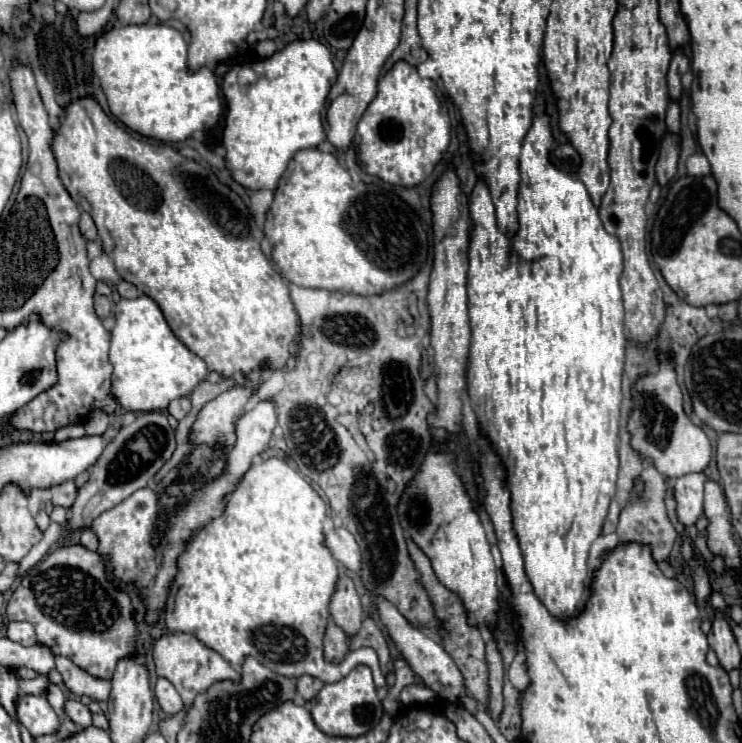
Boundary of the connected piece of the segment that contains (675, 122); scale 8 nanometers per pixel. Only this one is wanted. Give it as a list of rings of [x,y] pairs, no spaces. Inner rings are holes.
[[[676,102],[668,104],[668,112],[666,112],[666,126],[670,134],[680,134],[680,108]]]

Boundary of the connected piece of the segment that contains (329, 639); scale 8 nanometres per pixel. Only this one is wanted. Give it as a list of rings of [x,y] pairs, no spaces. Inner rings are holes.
[[[330,620],[326,628],[326,636],[324,636],[324,658],[332,664],[340,664],[346,652],[348,652],[348,638],[344,630]]]

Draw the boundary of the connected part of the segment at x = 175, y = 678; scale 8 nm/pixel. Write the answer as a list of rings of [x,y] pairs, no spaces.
[[[174,632],[174,634],[166,634],[162,636],[152,650],[154,656],[154,664],[156,664],[156,672],[160,678],[166,678],[174,684],[174,688],[178,690],[178,694],[182,696],[186,708],[192,706],[194,696],[200,692],[206,692],[212,684],[222,682],[222,680],[230,680],[234,684],[240,682],[240,670],[236,670],[234,666],[230,666],[218,652],[206,648],[202,642],[198,642],[198,638],[194,638],[192,634],[182,634],[182,632]]]

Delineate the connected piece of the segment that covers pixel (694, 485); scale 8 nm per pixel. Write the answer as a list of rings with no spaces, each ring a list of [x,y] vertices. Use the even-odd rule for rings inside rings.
[[[706,472],[684,474],[674,480],[674,498],[678,502],[676,512],[684,526],[694,524],[698,520],[698,516],[704,512],[702,494],[704,494],[704,484],[708,480],[710,478]]]

